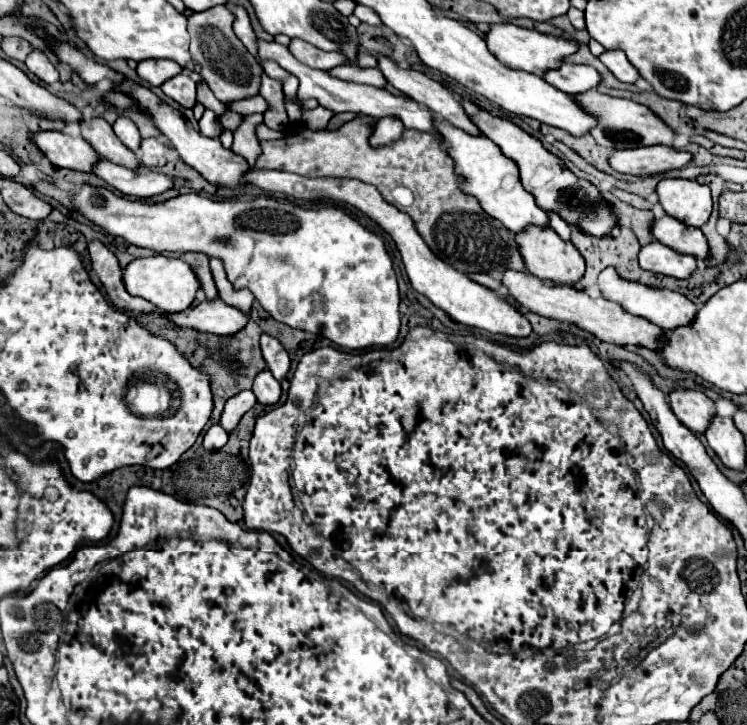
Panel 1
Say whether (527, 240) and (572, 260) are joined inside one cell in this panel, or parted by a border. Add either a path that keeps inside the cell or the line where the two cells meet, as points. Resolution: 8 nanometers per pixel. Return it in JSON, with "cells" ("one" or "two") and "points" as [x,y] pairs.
{"cells":"one","points":[[550,253]]}

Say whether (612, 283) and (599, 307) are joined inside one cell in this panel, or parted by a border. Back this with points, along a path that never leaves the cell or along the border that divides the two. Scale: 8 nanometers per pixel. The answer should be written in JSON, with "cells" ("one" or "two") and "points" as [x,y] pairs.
{"cells":"two","points":[[602,296],[608,299],[608,301],[621,305],[628,313],[648,319],[648,321],[661,327],[663,330]]}

